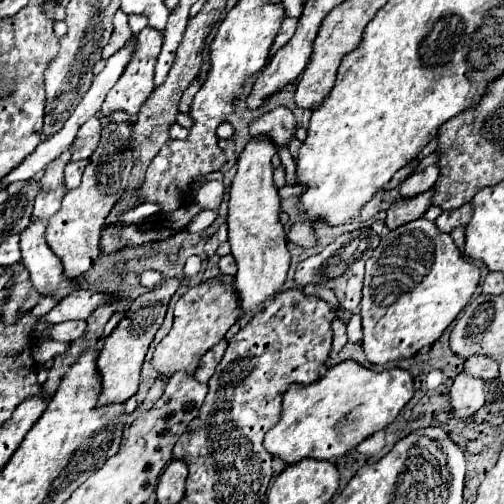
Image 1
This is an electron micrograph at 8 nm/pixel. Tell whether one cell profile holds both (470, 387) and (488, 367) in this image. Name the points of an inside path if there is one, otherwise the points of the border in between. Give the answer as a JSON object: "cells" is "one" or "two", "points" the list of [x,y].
{"cells":"two","points":[[463,371],[466,374],[468,374],[468,376],[480,378],[480,380],[483,380],[488,385]]}

